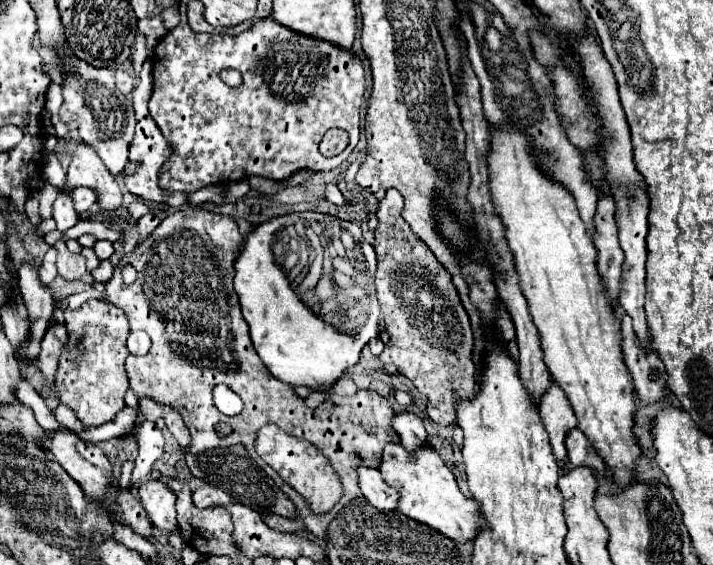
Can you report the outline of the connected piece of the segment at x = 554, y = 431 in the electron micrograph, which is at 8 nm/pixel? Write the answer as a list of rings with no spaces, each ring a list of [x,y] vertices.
[[[550,380],[550,386],[540,396],[540,414],[544,414],[544,426],[550,434],[552,454],[556,458],[568,458],[564,438],[566,432],[578,424],[578,420],[564,390],[554,380]]]

